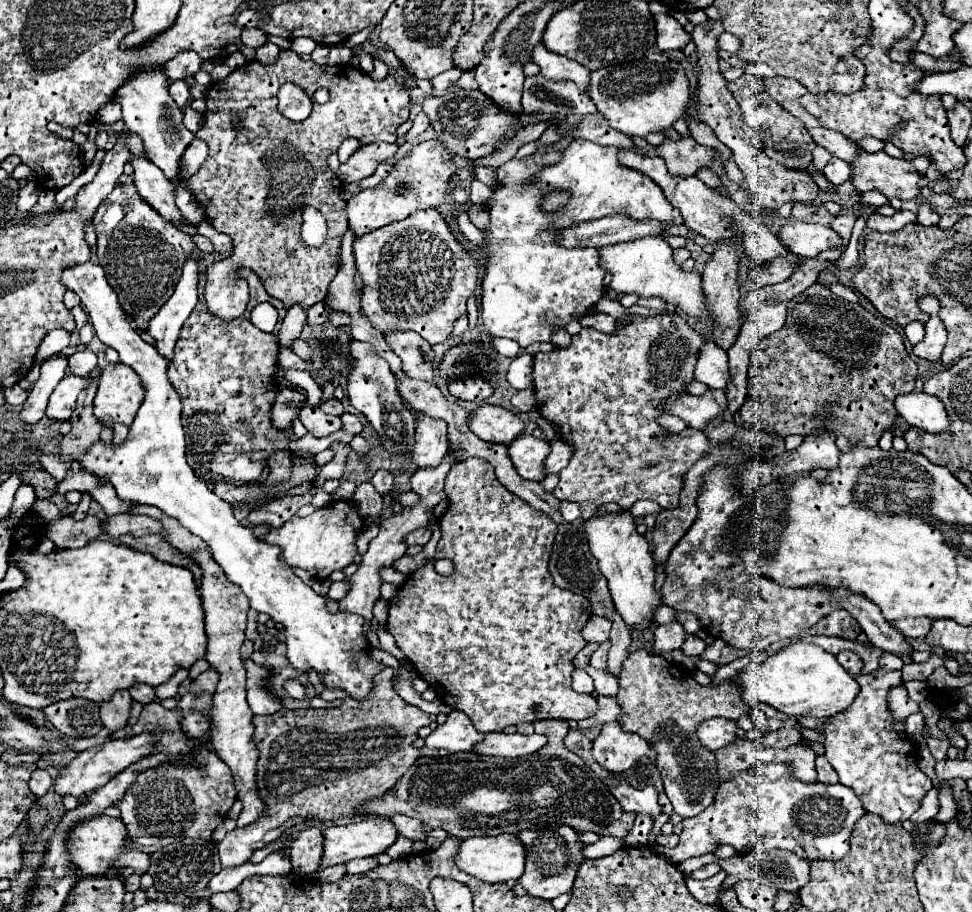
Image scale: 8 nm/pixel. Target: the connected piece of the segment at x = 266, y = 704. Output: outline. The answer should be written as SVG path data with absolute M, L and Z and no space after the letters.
M244 659L244 667L248 671L248 703L254 715L270 715L278 711L278 699L270 699L262 687L258 687L258 675L262 675L262 667L254 665L250 659Z

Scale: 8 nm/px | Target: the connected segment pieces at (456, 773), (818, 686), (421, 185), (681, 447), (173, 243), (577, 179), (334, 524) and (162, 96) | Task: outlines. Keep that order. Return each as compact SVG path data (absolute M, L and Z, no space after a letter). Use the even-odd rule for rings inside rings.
M546 721L546 737L548 737L548 743L528 755L528 757L520 757L520 759L504 759L504 757L482 757L482 755L476 755L476 753L450 753L446 757L418 757L416 763L410 767L410 771L396 783L394 791L390 791L390 795L386 795L386 799L374 799L374 803L368 803L366 805L366 813L376 813L376 815L382 815L382 817L394 817L398 813L402 815L408 815L408 817L414 817L414 819L420 819L424 825L428 825L430 829L444 829L448 835L454 835L458 839L468 839L468 837L474 837L474 835L500 835L500 833L516 833L516 831L522 831L522 829L538 829L538 827L558 827L558 825L570 825L574 827L578 833L586 833L586 831L594 831L598 835L612 835L612 837L626 837L628 831L632 829L634 825L634 813L624 813L620 807L618 807L618 801L612 797L612 793L608 791L608 787L604 783L600 783L600 779L592 773L592 769L574 753L570 753L566 747L564 747L564 735L568 733L568 721Z
M812 643L788 645L760 665L750 663L746 671L740 671L740 679L746 703L768 703L794 717L832 717L850 707L860 691L856 677L842 669L832 653Z
M438 139L424 141L416 145L404 159L396 161L394 171L384 179L380 185L372 189L364 189L358 195L354 195L346 203L346 215L348 215L348 225L354 233L354 237L366 235L374 229L380 229L392 221L406 219L410 213L426 207L438 207L446 203L444 195L448 191L448 181L450 175L454 173L454 161L452 155L442 147Z
M678 313L654 317L632 315L628 325L618 323L610 335L584 327L578 335L574 335L570 347L534 355L532 375L538 411L558 429L560 439L574 447L568 467L558 473L560 481L554 495L558 499L580 503L582 519L588 519L594 513L594 505L606 505L612 501L622 509L630 509L640 499L652 499L664 509L678 507L686 473L696 461L710 455L712 443L704 431L694 429L670 435L656 419L664 415L664 403L668 397L686 395L688 383L694 381L698 353L704 343L704 335L692 329Z
M122 175L114 191L100 203L92 225L98 235L100 265L120 299L120 307L132 315L140 329L146 329L148 321L158 313L158 307L172 295L186 255L196 251L192 237L158 215L158 211L138 195L128 175Z
M586 139L572 141L562 151L560 161L542 167L530 183L522 185L522 191L516 191L508 185L498 185L486 207L490 213L490 225L488 225L488 229L482 229L484 245L476 245L476 251L486 255L480 319L482 319L482 327L488 335L508 337L508 339L516 341L520 345L520 349L526 349L530 343L536 343L536 341L552 341L554 331L566 329L566 325L570 321L580 321L604 293L602 279L604 279L606 271L598 259L600 249L596 249L596 247L578 247L578 249L562 247L556 241L556 237L562 229L578 225L578 223L586 223L586 221L592 221L598 217L606 217L616 211L626 211L634 219L658 219L658 221L666 221L670 225L682 223L678 209L670 207L666 197L662 195L662 189L652 179L618 165L618 153L614 147L602 147L602 145L590 143ZM556 191L570 191L568 203L554 213L542 211L544 197L548 193L556 193Z
M334 501L334 503L342 503L342 513L338 511L338 507L322 507L308 517L294 517L284 527L270 529L266 535L268 543L278 543L278 547L282 547L282 555L286 563L290 563L290 567L302 567L308 573L312 573L316 579L326 579L332 571L342 571L346 565L354 563L354 557L358 555L356 537L362 531L362 527L366 527L366 521L368 521L364 515L358 513L358 509L352 503L348 501Z
M158 65L156 69L138 69L124 81L122 87L118 87L114 101L120 103L120 107L122 107L122 119L124 119L126 129L140 135L146 157L156 167L160 167L164 171L164 175L168 177L168 181L174 185L176 207L180 209L184 221L188 225L198 225L206 219L204 209L196 201L194 193L190 189L186 189L186 185L182 185L182 181L180 181L180 161L182 161L186 147L194 141L194 133L184 127L184 123L182 123L184 111L174 103L168 87L170 87L170 83L168 83L168 77L166 77L166 71L162 65Z

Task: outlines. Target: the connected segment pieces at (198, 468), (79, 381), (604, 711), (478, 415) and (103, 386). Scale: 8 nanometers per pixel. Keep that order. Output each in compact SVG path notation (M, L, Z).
M250 271L250 297L252 301L248 303L248 309L242 317L226 321L220 317L214 317L204 301L204 295L200 295L198 305L194 307L192 315L186 319L182 331L180 331L180 343L174 349L174 357L168 363L168 379L178 391L182 399L182 423L184 423L184 433L186 433L186 455L188 455L188 465L202 477L226 477L234 485L250 483L250 481L264 481L266 475L262 475L262 469L266 465L266 455L278 449L288 449L290 437L284 435L282 431L274 431L270 423L270 403L274 403L274 373L276 373L276 353L278 353L278 333L262 333L250 323L250 311L262 303L268 301L272 303L278 313L280 321L284 319L284 305L270 297L262 285L262 281Z
M66 375L62 379L62 383L58 383L58 387L54 389L54 393L50 395L48 401L48 409L46 415L50 419L56 421L68 421L74 407L76 407L76 397L82 389L86 389L90 385L88 377L74 377L74 375Z
M596 695L596 701L598 701L598 713L596 713L592 719L578 721L578 727L580 727L580 729L600 727L600 725L604 725L604 723L618 721L618 717L622 715L622 705L618 703L616 697L598 697L598 695Z
M482 405L468 419L468 427L480 439L490 443L510 443L522 433L524 423L512 411L498 405Z
M114 363L102 371L94 397L94 415L104 427L114 427L116 423L128 427L134 421L142 399L144 391L134 369L124 363Z

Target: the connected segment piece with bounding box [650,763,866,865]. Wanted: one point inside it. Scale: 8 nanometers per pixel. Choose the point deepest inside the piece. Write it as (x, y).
(763, 809)

